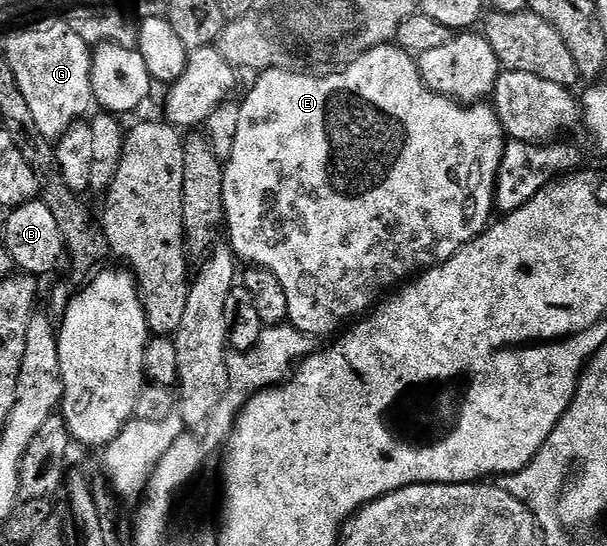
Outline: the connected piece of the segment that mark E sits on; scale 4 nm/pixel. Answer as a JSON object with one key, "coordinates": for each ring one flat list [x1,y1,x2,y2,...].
{"coordinates":[[391,42,370,49,342,70,327,72,322,76,312,76,297,70,264,70,256,78,259,79,252,84,251,91,239,102,241,121,237,127,237,141,233,143,233,156,226,159,223,167,225,238,240,263,264,266,273,272,273,276,277,276,277,280,281,280,285,296,289,296,287,317,290,325,303,336,334,335,334,330,346,318,355,320,366,315,380,301,384,292,398,287,412,276,430,270,432,266,447,262,462,246,487,229,493,218,491,209,495,206,495,198,502,213,511,213,533,200,533,196,537,196,537,192,541,192,548,184,572,173,580,165,579,150,575,146,508,141,494,105,464,104,433,92,425,84,416,59]]}

